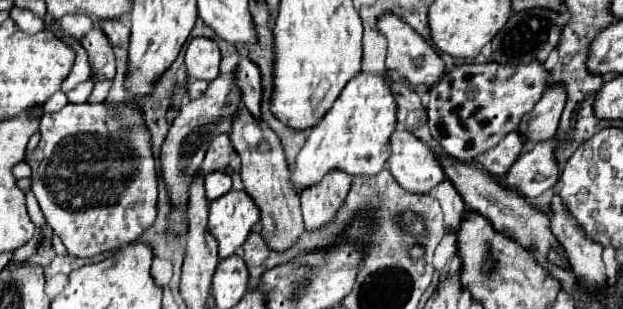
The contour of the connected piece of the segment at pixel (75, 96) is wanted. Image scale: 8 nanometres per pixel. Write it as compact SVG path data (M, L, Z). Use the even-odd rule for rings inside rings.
M87 80L87 82L83 82L83 84L79 84L77 88L73 88L71 92L67 92L67 100L69 102L87 102L87 98L89 98L89 94L91 94L91 90L93 90L93 80Z

